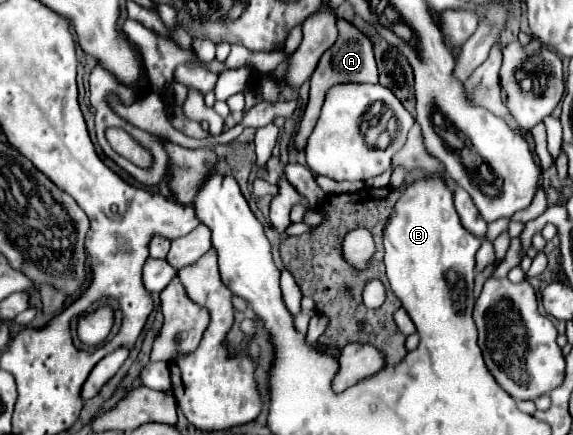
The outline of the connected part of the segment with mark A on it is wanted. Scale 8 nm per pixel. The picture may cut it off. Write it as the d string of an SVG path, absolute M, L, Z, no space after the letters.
M339 19L337 21L337 27L339 27L339 39L333 43L331 49L327 49L311 77L311 93L309 93L309 103L305 107L305 115L303 115L303 121L301 121L301 129L295 137L295 143L299 147L305 147L305 141L309 137L309 133L313 131L313 125L319 117L319 111L321 111L321 105L323 105L323 99L325 99L325 93L329 87L333 87L335 83L377 83L379 77L377 77L377 63L375 63L375 57L373 57L373 43L367 35L363 35L353 23L345 21L345 19Z

